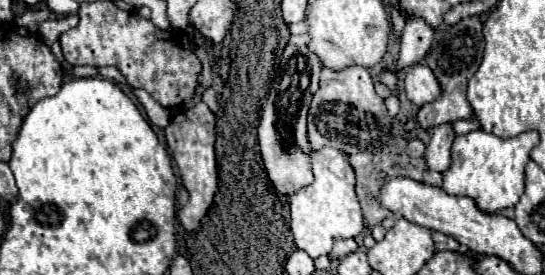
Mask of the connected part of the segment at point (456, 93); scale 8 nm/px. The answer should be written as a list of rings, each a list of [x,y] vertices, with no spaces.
[[[468,17],[462,19],[458,25],[452,25],[444,33],[442,41],[438,41],[436,47],[430,49],[430,53],[426,55],[426,65],[436,75],[442,87],[442,95],[436,101],[420,107],[418,123],[424,131],[430,131],[444,123],[454,123],[458,119],[472,119],[472,109],[466,99],[466,85],[482,63],[482,49],[484,49],[484,37],[482,37],[482,23],[478,17]]]

